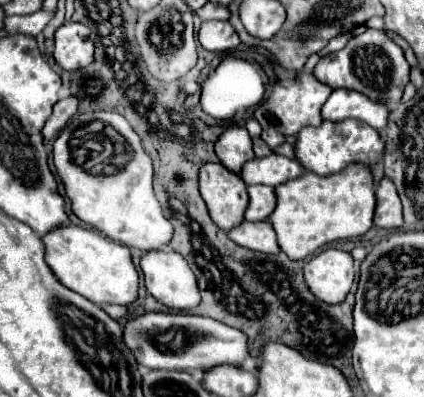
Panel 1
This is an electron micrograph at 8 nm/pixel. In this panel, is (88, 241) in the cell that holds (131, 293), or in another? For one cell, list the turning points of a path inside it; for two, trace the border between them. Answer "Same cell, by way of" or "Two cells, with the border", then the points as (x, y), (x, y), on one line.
Same cell, by way of (81, 248)

